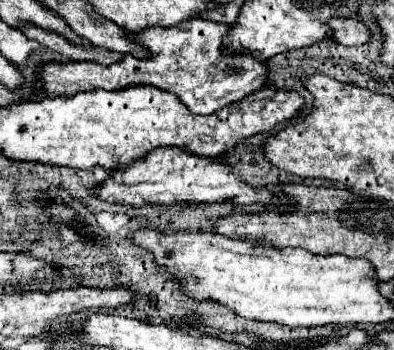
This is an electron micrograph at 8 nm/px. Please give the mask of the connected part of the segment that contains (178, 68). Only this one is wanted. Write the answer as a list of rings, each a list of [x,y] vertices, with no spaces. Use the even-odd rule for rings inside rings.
[[[188,19],[182,25],[164,29],[142,29],[128,33],[128,37],[148,51],[146,59],[124,55],[122,61],[108,67],[90,61],[50,61],[38,69],[36,85],[46,97],[72,97],[94,89],[120,91],[132,85],[152,85],[174,93],[192,113],[210,115],[264,87],[266,63],[252,59],[252,55],[226,55],[222,51],[222,37],[226,33],[228,25],[206,19]]]

